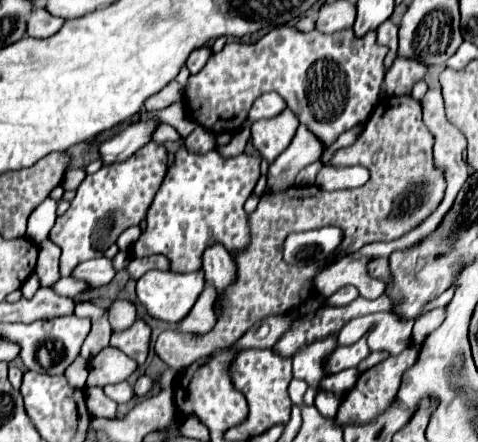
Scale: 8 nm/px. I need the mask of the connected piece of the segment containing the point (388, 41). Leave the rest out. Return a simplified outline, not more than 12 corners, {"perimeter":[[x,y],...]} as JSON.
{"perimeter":[[384,21],[378,29],[378,43],[388,45],[385,69],[397,57],[398,27]]}

